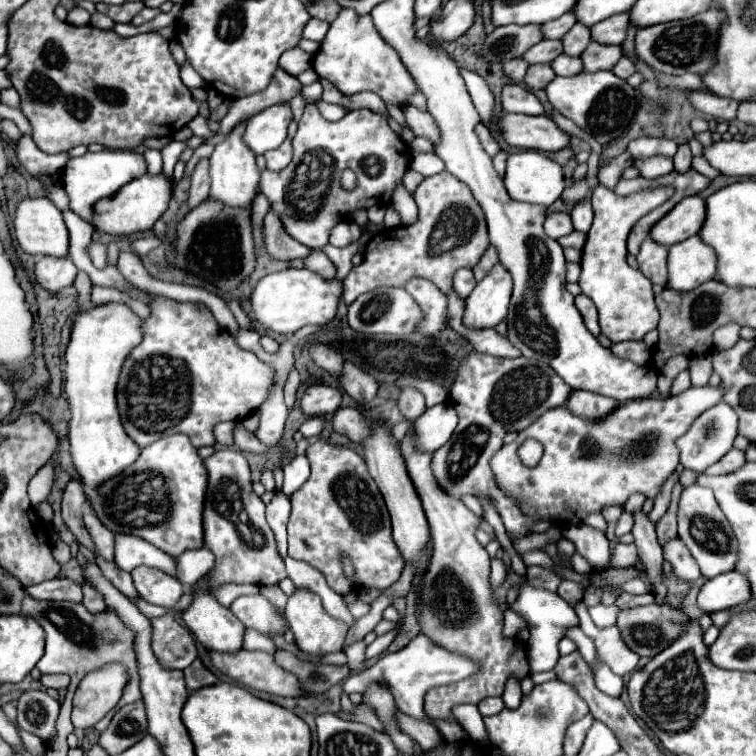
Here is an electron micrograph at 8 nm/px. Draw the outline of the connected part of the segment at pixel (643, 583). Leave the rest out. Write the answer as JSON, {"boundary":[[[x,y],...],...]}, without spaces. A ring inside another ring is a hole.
{"boundary":[[[641,576],[639,578],[633,578],[633,580],[627,580],[619,588],[625,590],[625,592],[629,592],[629,594],[645,594],[645,592],[651,592],[649,582],[645,578],[641,578]]]}

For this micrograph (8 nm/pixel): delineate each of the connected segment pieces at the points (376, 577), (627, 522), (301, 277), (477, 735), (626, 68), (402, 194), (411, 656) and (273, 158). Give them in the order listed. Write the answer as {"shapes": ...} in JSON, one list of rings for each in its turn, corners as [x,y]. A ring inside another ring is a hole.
{"shapes":[[[[328,441],[315,442],[307,448],[307,456],[311,462],[311,476],[309,480],[291,496],[291,518],[287,524],[289,530],[289,556],[295,560],[303,560],[309,566],[317,568],[327,584],[337,592],[345,594],[345,590],[357,588],[375,588],[385,590],[391,584],[395,584],[403,572],[403,558],[397,550],[397,546],[391,540],[391,520],[389,512],[385,508],[383,496],[367,472],[365,460],[347,446],[331,444]],[[349,556],[353,564],[353,578],[347,578],[343,572],[341,558]]],[[[623,512],[623,514],[621,514],[621,518],[619,518],[619,522],[617,522],[615,534],[617,534],[617,536],[623,536],[623,534],[631,532],[631,528],[633,528],[633,516],[631,516],[631,514],[627,514],[627,512]]],[[[289,268],[283,272],[267,274],[259,280],[249,296],[253,318],[275,334],[293,334],[307,324],[327,324],[337,314],[337,304],[343,288],[339,280],[323,280],[305,268]]],[[[459,704],[459,706],[453,706],[451,712],[457,718],[457,722],[467,730],[473,742],[483,742],[487,738],[483,716],[479,714],[475,704]]],[[[623,56],[623,58],[613,66],[613,74],[619,76],[619,78],[623,78],[623,80],[629,78],[631,74],[635,74],[635,72],[637,72],[635,64],[633,64],[629,58],[625,58],[625,56]]],[[[397,186],[391,206],[401,214],[401,224],[403,226],[411,226],[413,222],[417,222],[417,204],[413,200],[413,196],[405,190],[405,186]]],[[[419,634],[403,650],[399,650],[395,654],[385,654],[377,664],[373,664],[365,672],[349,676],[343,684],[343,690],[365,694],[369,684],[385,682],[385,686],[391,690],[391,694],[397,702],[397,708],[415,718],[415,716],[423,716],[423,696],[427,694],[427,690],[431,690],[435,686],[447,686],[453,682],[461,682],[469,676],[477,674],[477,670],[479,670],[479,664],[475,660],[471,660],[463,654],[457,654],[457,652],[443,650],[441,646],[433,644],[429,636]]],[[[289,138],[277,150],[271,150],[271,152],[265,154],[267,168],[275,170],[275,172],[283,170],[291,162],[291,158],[293,158],[293,148],[291,148],[291,140]]]]}

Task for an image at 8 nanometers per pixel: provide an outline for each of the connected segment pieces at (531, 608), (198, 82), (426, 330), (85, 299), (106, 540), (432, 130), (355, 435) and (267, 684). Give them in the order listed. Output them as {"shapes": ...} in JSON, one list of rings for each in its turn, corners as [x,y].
{"shapes":[[[[529,582],[521,584],[521,594],[519,598],[508,606],[515,614],[519,614],[521,618],[525,618],[531,638],[527,642],[527,662],[531,668],[531,674],[535,672],[545,672],[545,670],[553,670],[557,658],[559,658],[559,650],[557,644],[559,640],[565,636],[567,628],[579,626],[579,618],[575,614],[575,610],[557,594],[541,590],[541,588],[533,588]]],[[[185,62],[183,66],[181,66],[181,80],[183,80],[183,84],[185,86],[197,86],[197,88],[207,89],[207,82],[193,70],[193,68],[189,68],[189,62]]],[[[413,278],[405,290],[415,298],[423,312],[421,322],[415,332],[421,336],[435,336],[447,328],[447,296],[433,286],[433,282],[423,278]]],[[[79,272],[73,286],[77,288],[77,294],[79,294],[79,306],[89,304],[91,302],[91,280],[89,280],[89,276],[85,272]]],[[[91,510],[85,512],[83,522],[85,522],[85,528],[89,530],[89,534],[93,536],[99,556],[103,556],[105,560],[113,560],[113,532],[107,530]]],[[[405,104],[403,106],[403,114],[405,114],[405,122],[407,126],[417,134],[417,136],[425,136],[429,138],[431,142],[437,142],[439,140],[439,128],[435,126],[435,120],[429,112],[423,112],[411,104]]],[[[341,406],[335,410],[333,430],[337,434],[347,436],[351,442],[361,442],[365,436],[369,436],[369,428],[367,428],[363,416],[351,406],[347,406],[347,408]]],[[[207,650],[211,662],[225,676],[239,684],[275,696],[301,696],[301,686],[293,674],[287,674],[273,662],[273,656],[259,650],[237,650],[233,654]]]]}

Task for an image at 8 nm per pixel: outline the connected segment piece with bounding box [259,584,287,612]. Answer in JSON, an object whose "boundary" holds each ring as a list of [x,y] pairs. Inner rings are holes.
{"boundary":[[[275,584],[275,586],[261,586],[259,588],[261,594],[275,606],[277,612],[283,612],[285,610],[285,602],[287,602],[287,596],[283,594],[283,590]]]}

